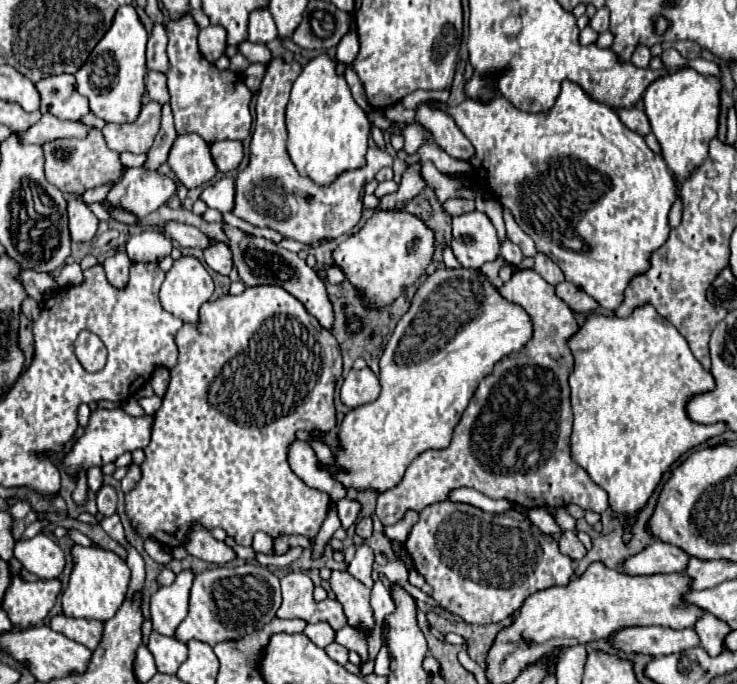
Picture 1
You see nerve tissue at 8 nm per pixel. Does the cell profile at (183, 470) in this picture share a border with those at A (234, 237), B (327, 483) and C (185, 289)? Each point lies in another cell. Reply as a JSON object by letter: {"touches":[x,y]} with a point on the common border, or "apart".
{"A":{"touches":[297,299]},"B":{"touches":[302,479]},"C":{"touches":[198,316]}}

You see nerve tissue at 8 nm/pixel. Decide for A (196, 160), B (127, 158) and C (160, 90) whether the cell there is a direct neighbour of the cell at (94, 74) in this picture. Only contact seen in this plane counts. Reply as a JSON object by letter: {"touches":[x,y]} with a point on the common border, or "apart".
{"A":"apart","B":"apart","C":{"touches":[144,82]}}

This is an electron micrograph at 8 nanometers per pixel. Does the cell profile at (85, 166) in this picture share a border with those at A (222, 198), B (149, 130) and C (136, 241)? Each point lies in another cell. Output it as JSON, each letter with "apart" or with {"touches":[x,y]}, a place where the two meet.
{"A":"apart","B":{"touches":[107,144]},"C":"apart"}

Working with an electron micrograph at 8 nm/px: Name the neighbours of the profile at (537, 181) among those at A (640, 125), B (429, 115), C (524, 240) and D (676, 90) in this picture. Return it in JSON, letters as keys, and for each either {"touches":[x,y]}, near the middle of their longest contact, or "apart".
{"A":{"touches":[627,126]},"B":{"touches":[457,127]},"C":{"touches":[521,227]},"D":{"touches":[668,169]}}

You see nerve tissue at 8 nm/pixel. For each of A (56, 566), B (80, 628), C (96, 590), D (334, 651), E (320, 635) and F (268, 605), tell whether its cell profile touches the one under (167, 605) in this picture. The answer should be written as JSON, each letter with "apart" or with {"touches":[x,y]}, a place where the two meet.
{"A":"apart","B":"apart","C":"apart","D":"apart","E":"apart","F":{"touches":[188,606]}}

